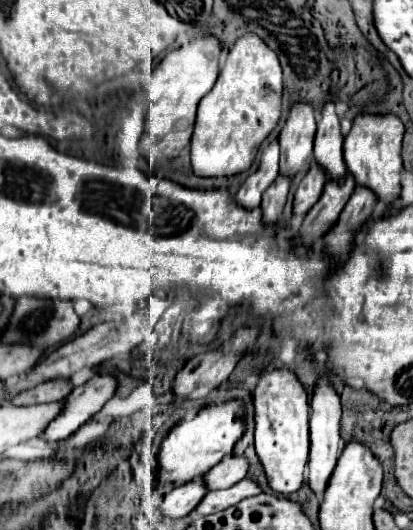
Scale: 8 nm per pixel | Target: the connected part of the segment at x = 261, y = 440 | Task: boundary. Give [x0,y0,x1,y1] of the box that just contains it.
[254,369,310,495]

